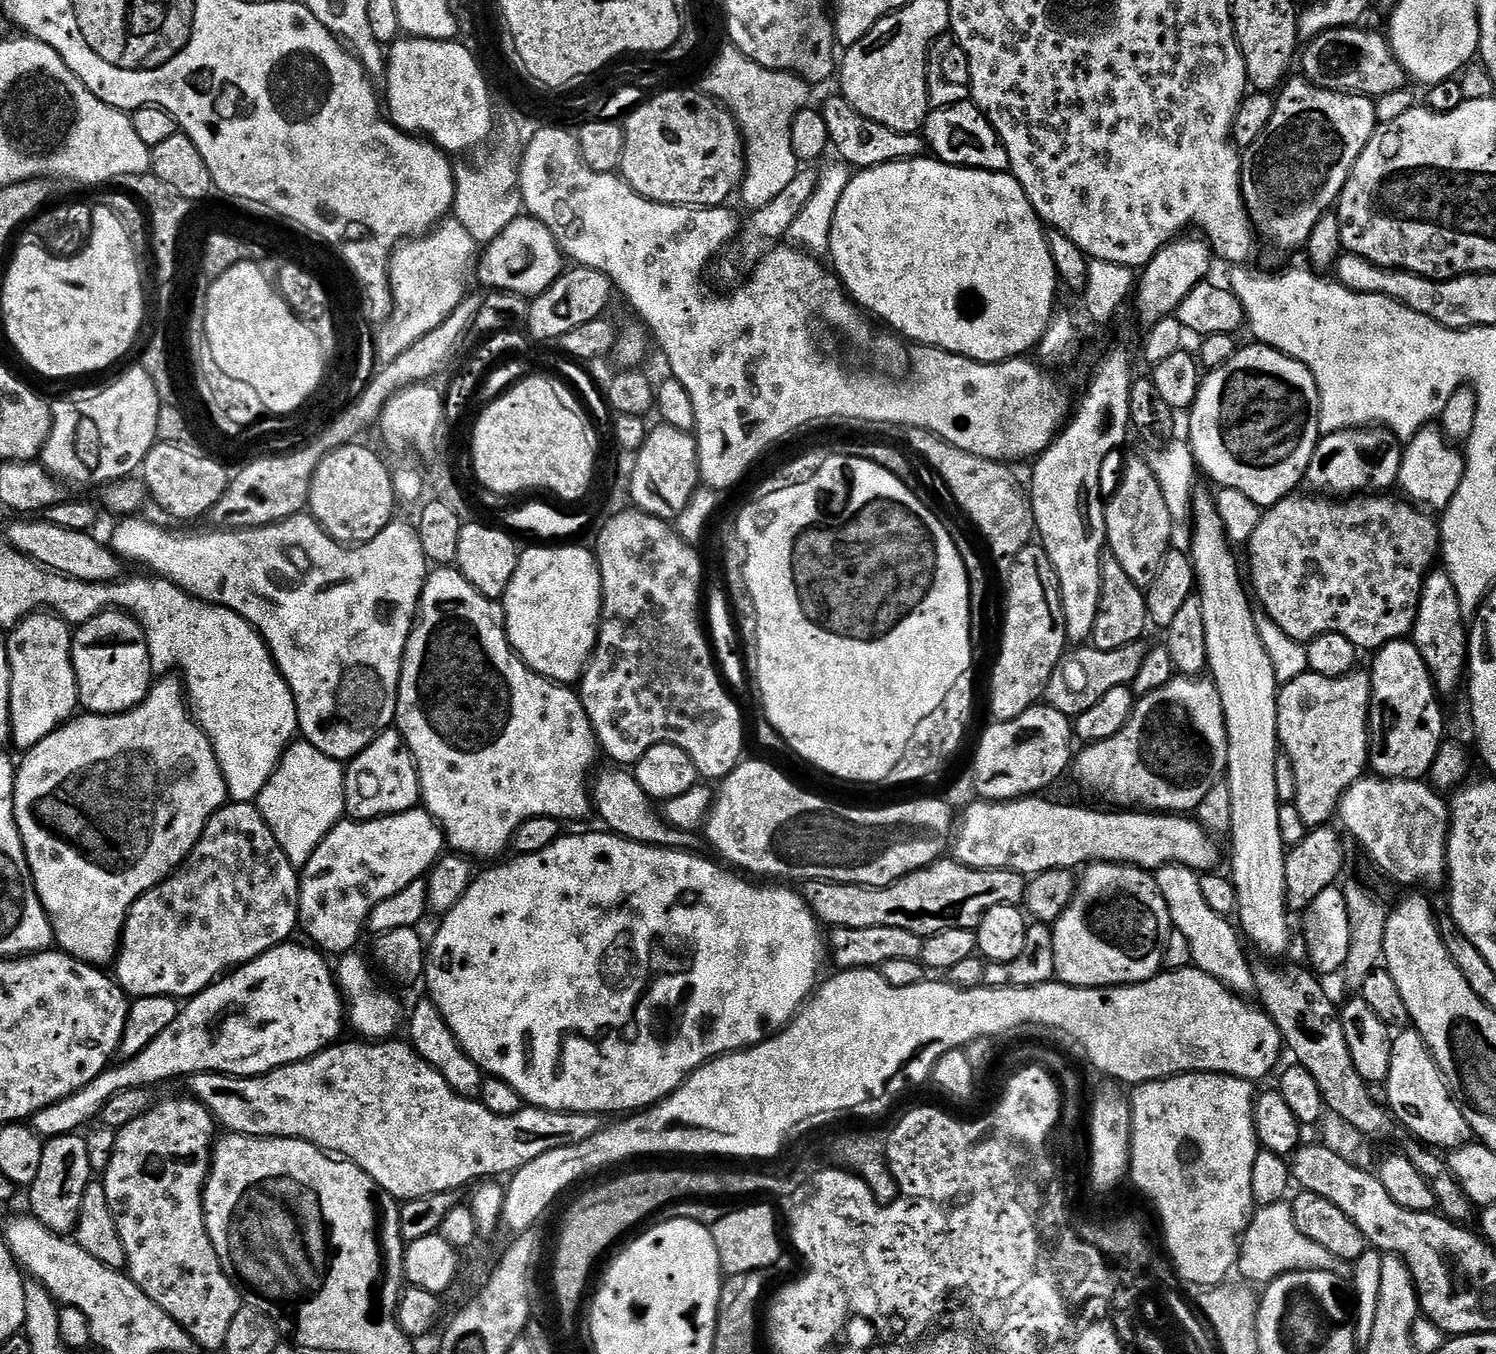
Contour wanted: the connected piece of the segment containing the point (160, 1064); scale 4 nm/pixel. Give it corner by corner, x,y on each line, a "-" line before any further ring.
296,943
279,944
255,960
249,960
229,971
223,978
217,979
215,984
208,985
181,1007
178,1018
174,1018
174,1022
170,1022
170,1026
166,1026
166,1030
162,1030
162,1034
158,1034
158,1038
154,1038
154,1042
142,1050
142,1054
105,1068
98,1078
74,1094
38,1110
31,1117
31,1127
45,1138
76,1134
81,1131
83,1124
91,1125
91,1120
103,1113
110,1098
131,1088
152,1088
171,1076
191,1078
197,1072
223,1072
225,1076
264,1076
275,1068
309,1060
317,1052
337,1043
341,1039
340,1031
346,1028
346,1000
334,975
333,965
332,968
328,965
329,957
323,951
312,946
303,948

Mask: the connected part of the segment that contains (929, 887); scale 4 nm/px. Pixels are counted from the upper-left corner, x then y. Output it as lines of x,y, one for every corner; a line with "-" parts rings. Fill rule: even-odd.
941,858
885,888
840,884
837,880
809,880
803,885
802,895
817,917
832,928
894,926
927,938
951,928
975,929
986,910
994,910
994,906
1023,905
1028,895
1028,880
1014,870
971,868
954,858

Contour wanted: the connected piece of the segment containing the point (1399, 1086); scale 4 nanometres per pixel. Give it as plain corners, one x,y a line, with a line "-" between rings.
1404,1030
1393,1039
1392,1065
1390,1066
1386,1087
1388,1089
1387,1107
1390,1109
1391,1115
1399,1123
1401,1120
1418,1139
1425,1140
1428,1143
1425,1145
1435,1146
1437,1149
1448,1148
1447,1150
1455,1150
1463,1148
1465,1144
1473,1139
1474,1133
1472,1127
1466,1122
1463,1107
1457,1103
1454,1096
1454,1101
1452,1101
1452,1096
1448,1093
1448,1088
1450,1088
1449,1081
1445,1080
1444,1073
1436,1065
1436,1059
1432,1057
1431,1050
1424,1043
1424,1039
1420,1037
1419,1032

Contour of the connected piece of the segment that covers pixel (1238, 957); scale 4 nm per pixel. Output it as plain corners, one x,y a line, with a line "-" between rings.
1168,864
1155,873
1155,878
1158,890
1170,910
1175,931
1186,934
1186,940
1190,942
1192,964
1223,981
1238,994
1251,993
1255,989
1256,978
1252,973
1253,961
1248,960
1240,945
1241,933
1235,927
1232,929
1225,917
1210,910
1210,902
1206,902
1197,869
1188,868
1185,864

